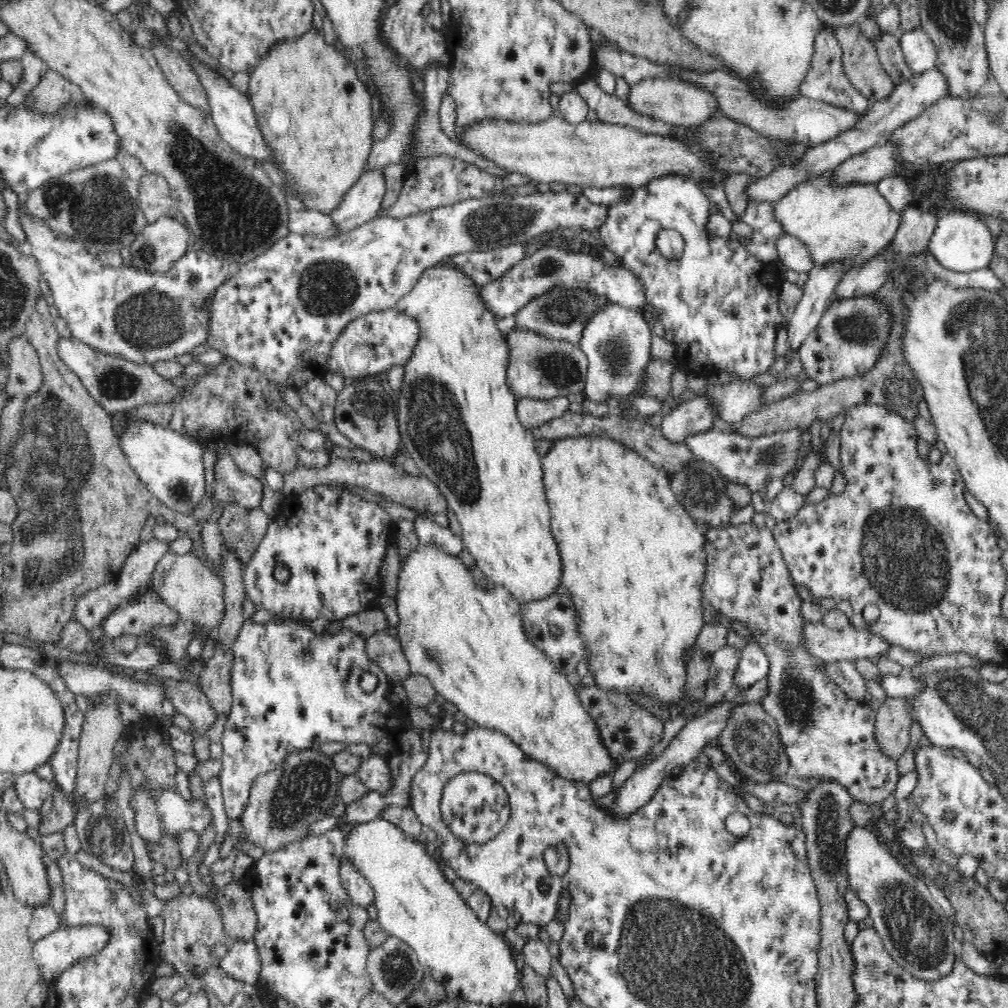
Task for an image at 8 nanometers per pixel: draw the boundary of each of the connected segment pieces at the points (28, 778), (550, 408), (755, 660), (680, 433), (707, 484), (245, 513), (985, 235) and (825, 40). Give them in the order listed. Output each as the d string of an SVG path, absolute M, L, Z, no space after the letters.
M22 773L14 785L15 793L22 805L28 810L37 810L54 793L55 784L42 780L36 773Z
M566 397L554 399L518 399L516 415L527 429L542 426L554 418L560 418L569 408L569 401Z
M748 642L741 649L741 658L731 679L736 687L750 687L758 680L767 678L769 659L758 643Z
M703 394L682 404L670 403L661 417L663 435L670 442L685 444L683 438L686 435L712 428L717 416L713 408L708 397Z
M694 458L684 470L672 474L670 478L671 489L675 492L676 498L696 523L706 523L710 527L728 526L730 516L736 508L724 493L729 480L720 474L715 466L705 460Z
M236 503L225 505L218 521L224 546L243 563L251 558L266 535L269 516L261 508L246 508Z
M947 211L937 218L934 232L927 243L927 252L953 272L974 272L990 267L995 256L995 240L984 221L974 218L974 215Z
M822 27L816 35L814 48L811 68L806 73L805 80L800 88L802 96L836 107L846 108L849 112L864 114L871 103L857 88L853 87L853 84L843 71L842 47L839 40L832 33L832 27Z

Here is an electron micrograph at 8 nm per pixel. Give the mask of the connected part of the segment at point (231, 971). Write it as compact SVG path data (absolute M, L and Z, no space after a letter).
M253 939L234 942L220 960L221 969L234 980L255 985L259 982L261 958Z

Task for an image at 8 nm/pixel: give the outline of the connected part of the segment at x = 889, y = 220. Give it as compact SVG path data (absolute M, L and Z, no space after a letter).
M838 166L828 167L826 171L796 183L790 191L770 204L774 206L774 217L784 227L784 234L798 237L806 245L814 268L840 265L846 269L842 274L844 279L892 246L904 215L892 207L876 184L862 183L858 179L840 181L837 170Z

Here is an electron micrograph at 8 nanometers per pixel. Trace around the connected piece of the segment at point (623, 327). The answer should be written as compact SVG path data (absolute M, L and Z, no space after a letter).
M616 303L598 307L584 324L578 342L589 360L586 382L579 398L599 403L608 396L634 394L634 390L643 383L645 366L652 360L650 347L653 335L652 322L646 312Z

